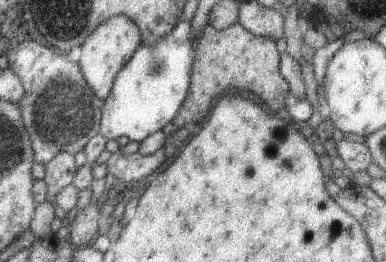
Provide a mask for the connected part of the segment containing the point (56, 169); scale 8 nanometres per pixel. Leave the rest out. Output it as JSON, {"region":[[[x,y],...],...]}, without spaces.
{"region":[[[60,153],[56,158],[53,158],[46,165],[44,177],[48,188],[46,202],[56,204],[59,192],[68,185],[72,185],[78,170],[80,167],[76,164],[76,156],[72,153]]]}

